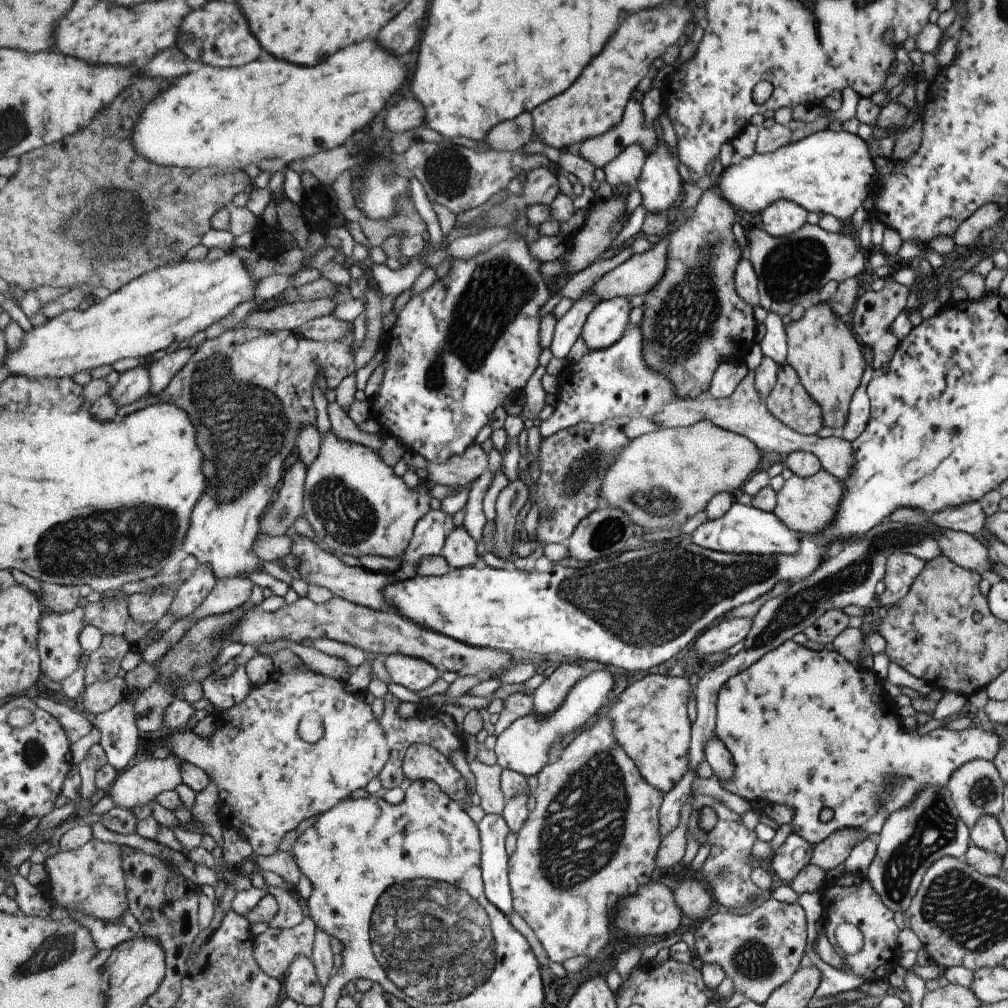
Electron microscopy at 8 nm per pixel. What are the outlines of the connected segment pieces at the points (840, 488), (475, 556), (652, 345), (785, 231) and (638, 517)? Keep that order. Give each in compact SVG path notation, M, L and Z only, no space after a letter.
M819 470L811 478L791 476L783 484L783 488L777 492L777 506L771 514L775 514L779 522L783 522L789 530L815 536L815 534L825 532L835 522L835 514L839 510L839 502L843 500L843 494L845 494L843 482L829 472Z
M459 526L449 534L443 556L449 560L453 570L481 564L479 542L471 536L471 532L465 526Z
M707 188L707 190L703 192L703 196L699 198L697 206L693 208L693 214L691 214L689 218L685 218L685 222L683 222L675 232L669 232L669 236L667 236L667 240L669 240L667 270L665 270L661 282L659 282L651 292L645 294L645 304L641 306L641 308L643 308L643 322L641 322L639 326L641 326L641 332L643 332L643 360L647 362L647 366L649 366L653 372L661 372L661 374L665 374L665 376L673 382L675 392L677 392L677 396L679 396L681 400L695 400L697 396L705 394L705 392L709 390L709 382L711 382L711 378L713 378L715 368L717 368L721 362L725 362L725 360L743 360L745 354L747 354L747 350L755 344L757 324L755 324L755 320L753 320L753 306L749 306L749 304L735 292L733 274L735 274L737 264L741 262L741 254L743 254L743 252L741 252L741 248L737 248L735 238L733 238L733 234L731 234L731 226L735 224L733 218L735 218L735 208L719 194L719 190Z
M789 200L771 202L761 212L759 228L775 238L783 238L797 232L801 226L805 226L805 216L807 216L807 210L795 202L789 202Z
M697 422L689 428L663 428L631 440L631 444L617 454L613 466L605 474L605 480L601 482L601 498L603 504L629 514L631 520L645 532L671 530L679 524L683 526L685 520L697 512L705 512L713 496L731 494L733 488L743 486L759 464L759 458L761 450L747 436L723 430L713 422Z

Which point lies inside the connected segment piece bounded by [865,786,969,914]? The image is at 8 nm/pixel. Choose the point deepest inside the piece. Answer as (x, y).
(929, 828)

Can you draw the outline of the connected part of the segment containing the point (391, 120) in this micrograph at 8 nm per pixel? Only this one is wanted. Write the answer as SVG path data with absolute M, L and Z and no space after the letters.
M403 98L395 104L387 114L387 126L395 134L403 134L407 130L415 130L419 126L427 126L427 112L425 106L417 98Z

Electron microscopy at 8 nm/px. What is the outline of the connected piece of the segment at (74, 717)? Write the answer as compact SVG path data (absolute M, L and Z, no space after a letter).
M37 696L37 698L33 698L33 702L61 722L71 744L77 744L81 738L91 734L91 730L95 728L85 716L79 714L79 710L71 710L65 704L55 704L55 700L51 700L51 698L39 698Z

